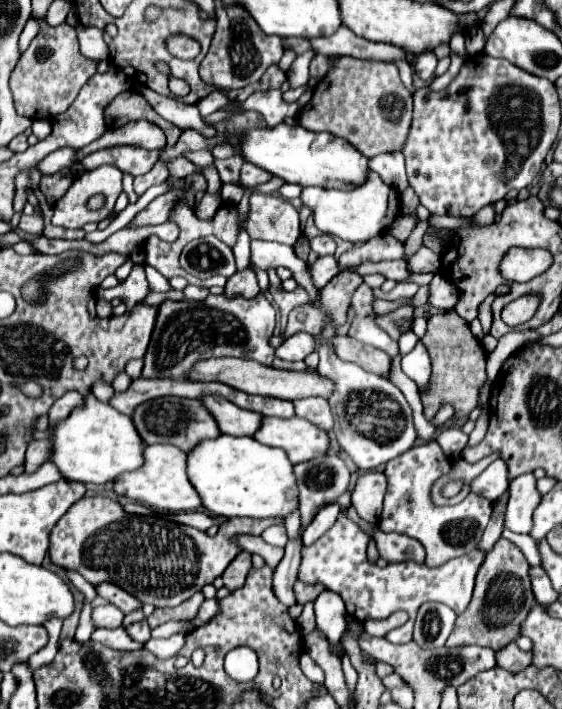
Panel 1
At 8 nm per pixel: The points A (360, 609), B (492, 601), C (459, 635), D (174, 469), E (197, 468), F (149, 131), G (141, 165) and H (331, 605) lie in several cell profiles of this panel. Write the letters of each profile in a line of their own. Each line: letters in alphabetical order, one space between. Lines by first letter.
A
B C
D
E
F
G
H

